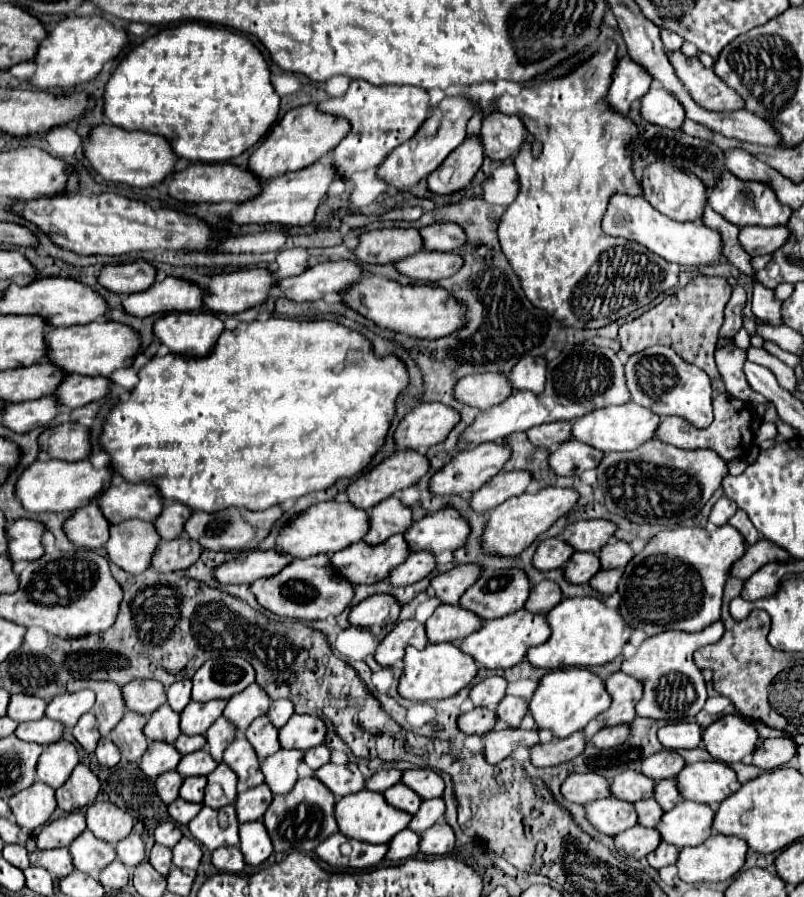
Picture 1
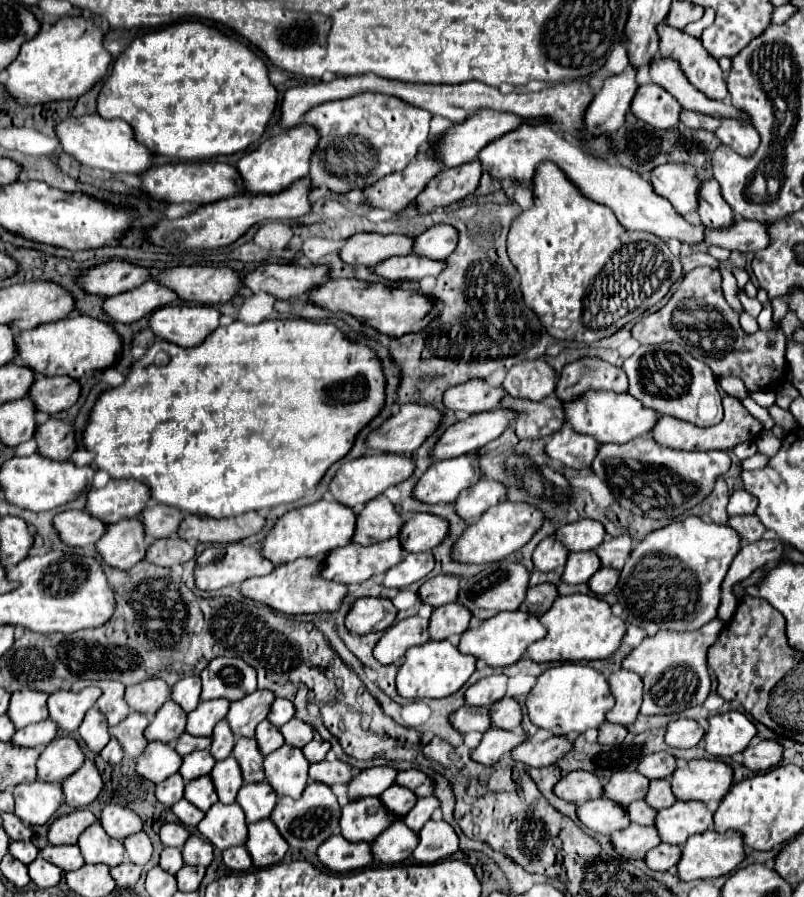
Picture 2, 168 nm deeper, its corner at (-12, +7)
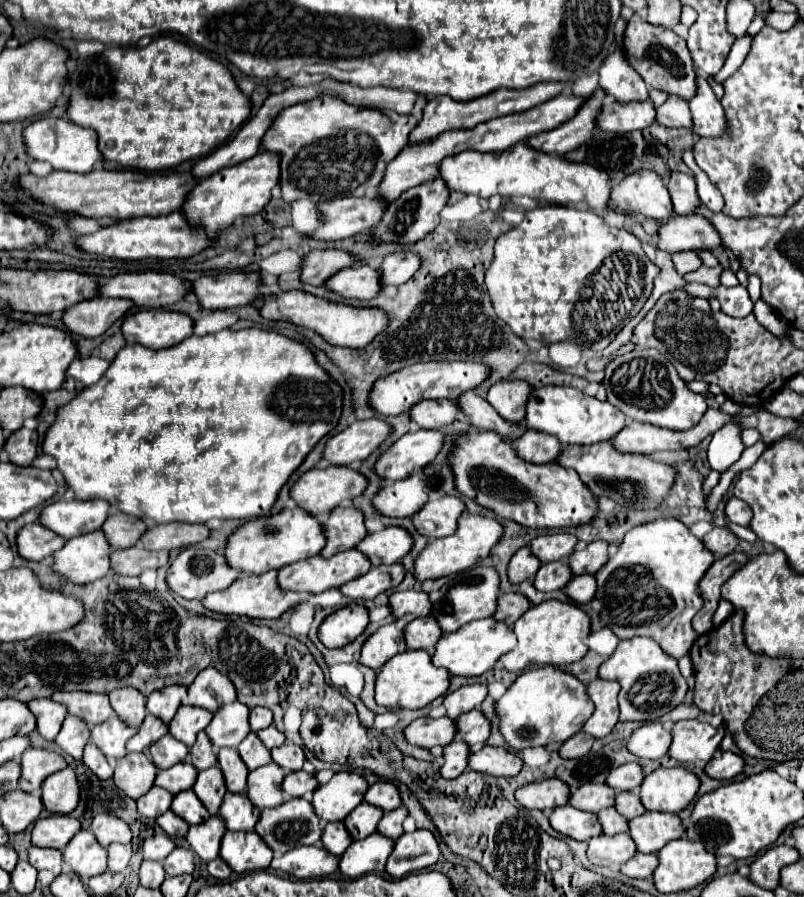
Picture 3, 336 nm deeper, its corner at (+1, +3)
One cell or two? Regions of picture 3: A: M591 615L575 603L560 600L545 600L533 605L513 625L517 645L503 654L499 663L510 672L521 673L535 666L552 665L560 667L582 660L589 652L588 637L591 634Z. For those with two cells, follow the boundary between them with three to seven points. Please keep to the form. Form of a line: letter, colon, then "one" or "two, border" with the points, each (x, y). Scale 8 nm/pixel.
A: one

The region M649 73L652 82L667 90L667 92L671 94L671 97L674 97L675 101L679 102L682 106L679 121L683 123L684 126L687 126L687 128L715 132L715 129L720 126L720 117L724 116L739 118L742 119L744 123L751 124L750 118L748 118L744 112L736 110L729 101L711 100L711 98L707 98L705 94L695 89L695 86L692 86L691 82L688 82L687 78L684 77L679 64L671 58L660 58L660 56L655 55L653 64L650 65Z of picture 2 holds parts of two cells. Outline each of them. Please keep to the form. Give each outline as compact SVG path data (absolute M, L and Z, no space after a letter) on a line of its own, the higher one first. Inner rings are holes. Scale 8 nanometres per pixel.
M655 55L649 73L655 85L667 90L671 97L682 106L682 109L699 111L702 114L710 114L716 118L729 116L742 119L744 123L750 123L750 118L744 112L736 110L729 101L718 101L707 98L699 92L684 77L679 64L671 58L660 58Z
M686 109L680 111L679 121L687 128L703 129L709 132L715 132L715 129L720 126L720 118Z

